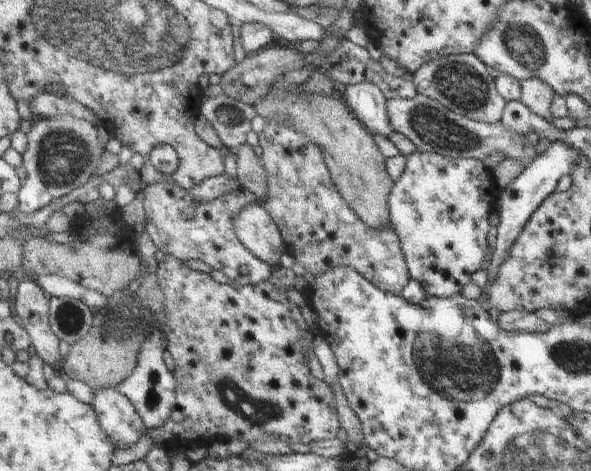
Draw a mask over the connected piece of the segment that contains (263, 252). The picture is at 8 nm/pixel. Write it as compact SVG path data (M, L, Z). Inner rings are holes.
M263 205L244 207L233 219L233 230L240 243L258 259L280 266L278 260L285 252L283 234Z

